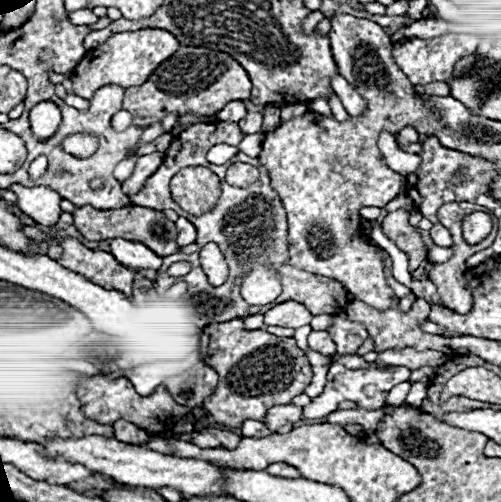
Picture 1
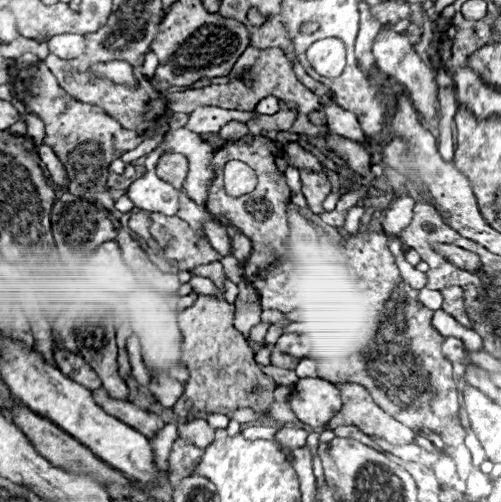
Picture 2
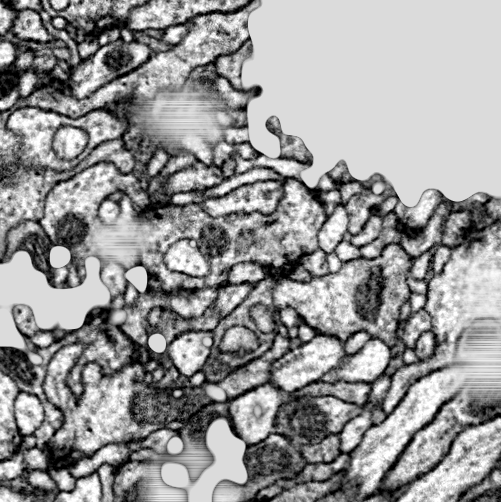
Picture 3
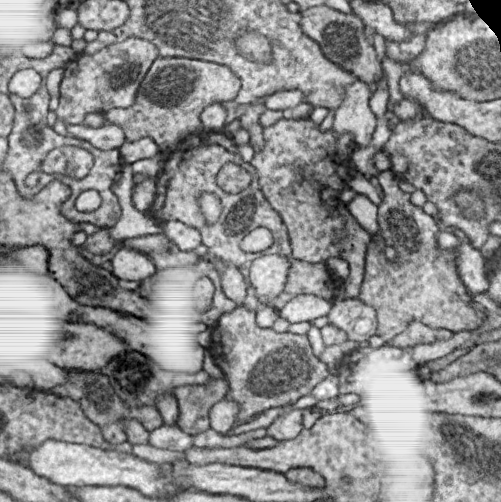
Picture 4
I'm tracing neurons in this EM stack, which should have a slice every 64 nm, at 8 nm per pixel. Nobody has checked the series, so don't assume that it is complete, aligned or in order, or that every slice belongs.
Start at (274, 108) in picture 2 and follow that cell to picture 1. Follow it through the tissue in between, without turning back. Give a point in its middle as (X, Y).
(234, 112)

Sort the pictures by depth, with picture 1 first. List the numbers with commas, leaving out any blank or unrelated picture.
1, 4, 3, 2

